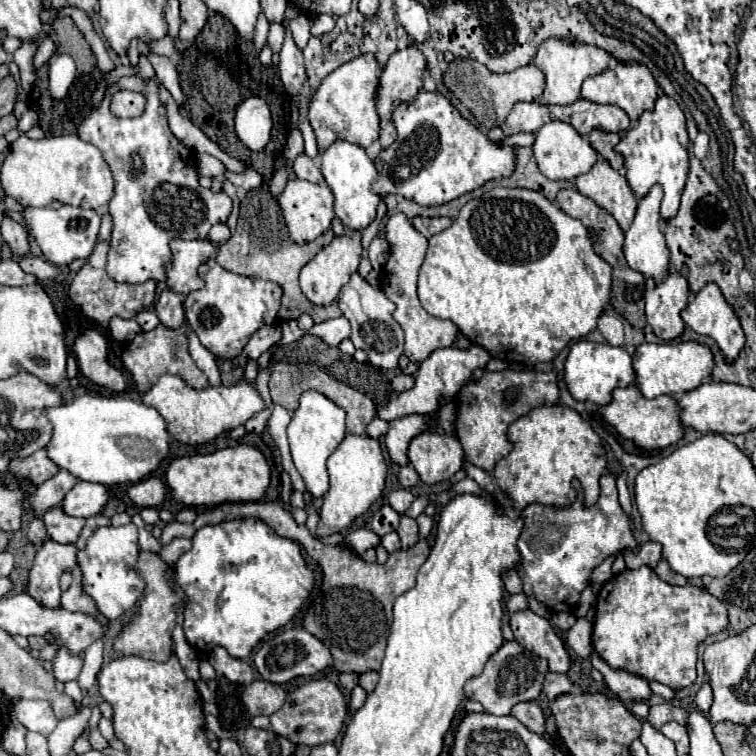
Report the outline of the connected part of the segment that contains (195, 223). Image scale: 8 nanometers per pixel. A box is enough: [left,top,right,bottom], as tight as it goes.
[79,76,231,284]

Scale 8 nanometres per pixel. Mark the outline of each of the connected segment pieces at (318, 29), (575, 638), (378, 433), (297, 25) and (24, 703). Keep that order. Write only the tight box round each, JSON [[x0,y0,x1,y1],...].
[[311,14,335,36],[567,616,593,658],[367,418,389,438],[289,14,311,48],[13,700,56,736]]

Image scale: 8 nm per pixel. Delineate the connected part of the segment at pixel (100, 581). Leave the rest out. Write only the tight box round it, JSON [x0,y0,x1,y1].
[77,526,145,620]

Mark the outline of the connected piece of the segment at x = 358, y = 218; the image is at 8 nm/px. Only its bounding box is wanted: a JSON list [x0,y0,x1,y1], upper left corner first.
[321,140,381,230]

